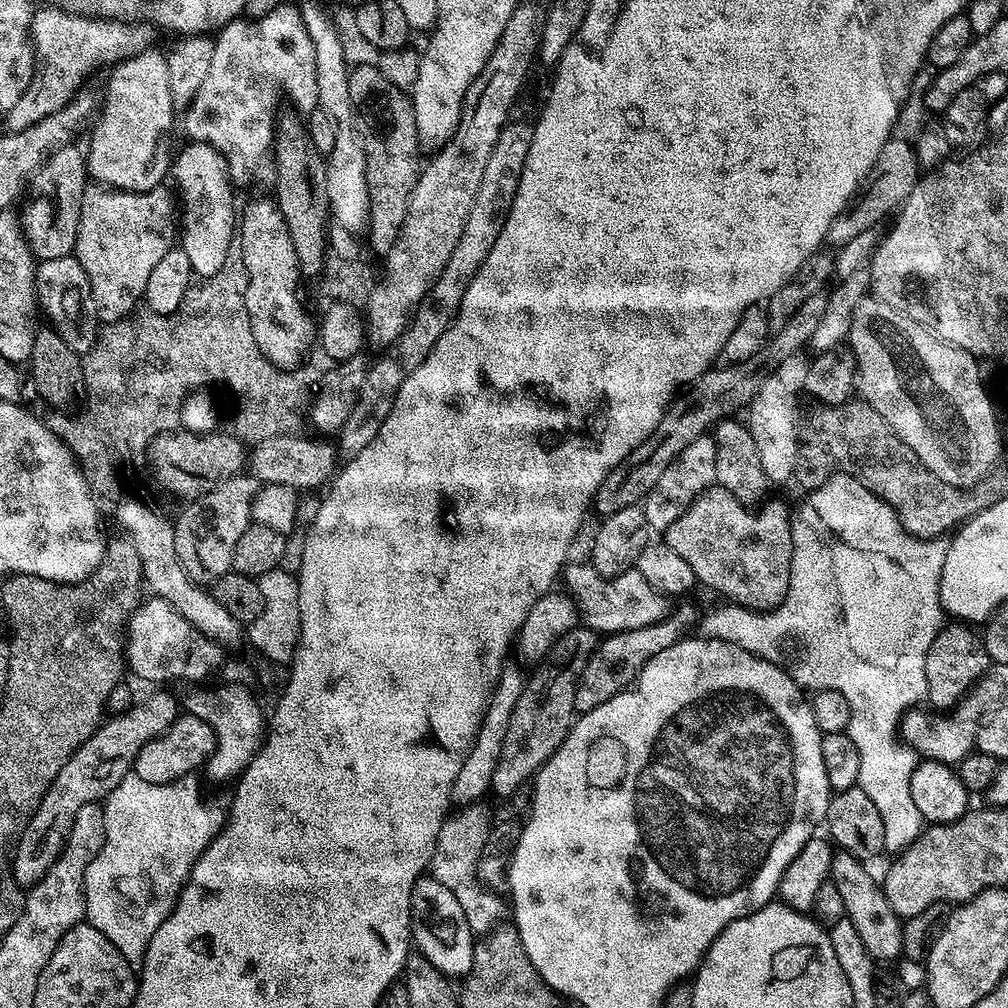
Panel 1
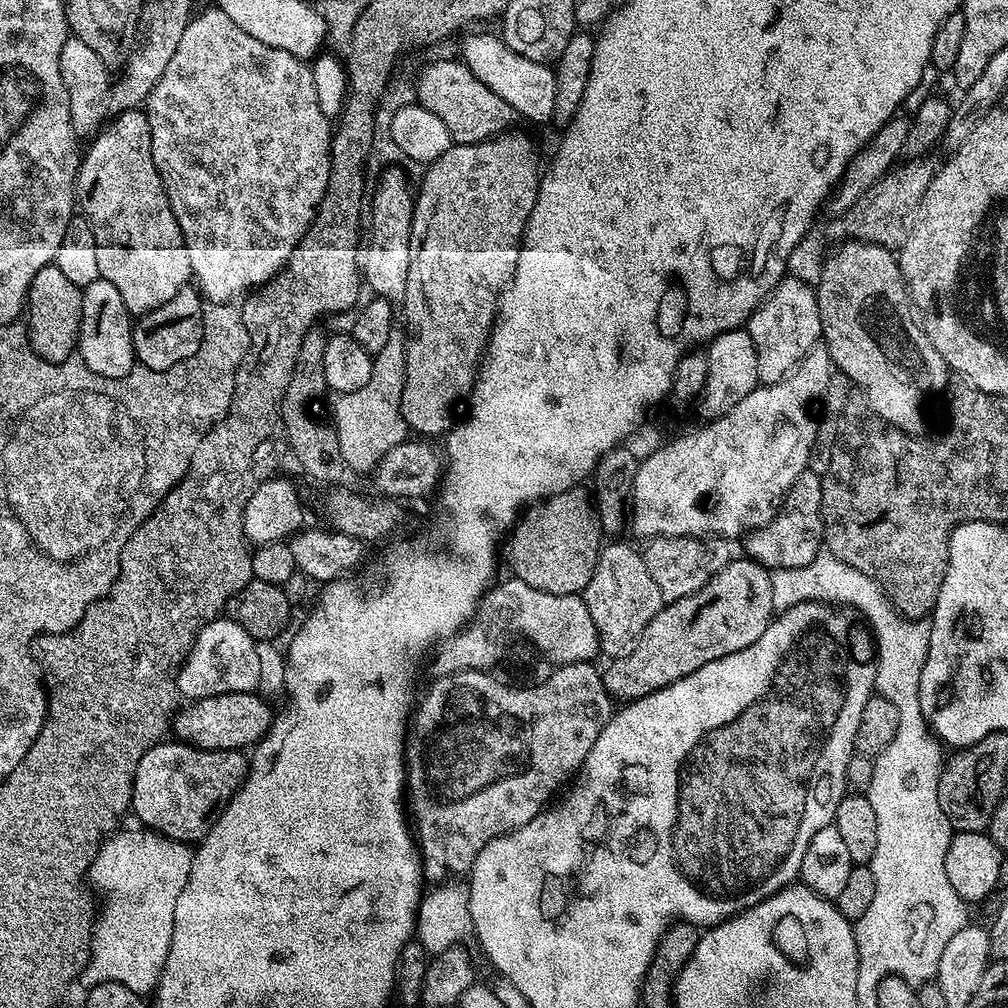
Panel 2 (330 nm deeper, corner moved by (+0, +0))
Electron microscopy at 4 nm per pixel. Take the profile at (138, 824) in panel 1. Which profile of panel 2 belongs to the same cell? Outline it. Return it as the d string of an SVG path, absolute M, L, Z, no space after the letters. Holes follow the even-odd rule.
M152 830L139 831L113 832L101 844L94 862L88 867L86 874L91 880L90 884L104 892L104 909L100 912L100 920L98 912L98 919L94 924L94 939L90 945L90 952L96 957L87 961L86 969L88 968L89 981L96 982L101 978L118 980L128 988L148 994L160 981L168 957L170 938L174 934L174 906L178 906L178 898L182 890L186 890L194 852L183 840L169 839Z

